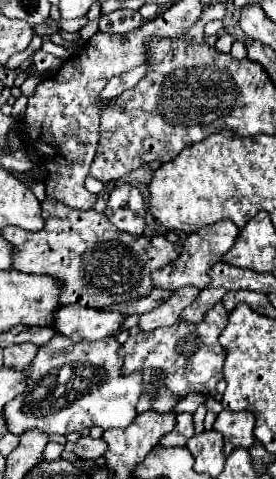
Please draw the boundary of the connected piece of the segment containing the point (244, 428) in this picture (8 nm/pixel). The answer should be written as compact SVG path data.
M221 410L217 414L213 428L225 436L225 456L229 456L235 448L249 448L255 442L253 426L255 418L251 412Z

